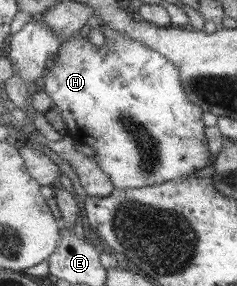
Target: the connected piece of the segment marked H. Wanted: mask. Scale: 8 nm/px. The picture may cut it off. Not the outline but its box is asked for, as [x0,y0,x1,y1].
[37,27,213,189]

